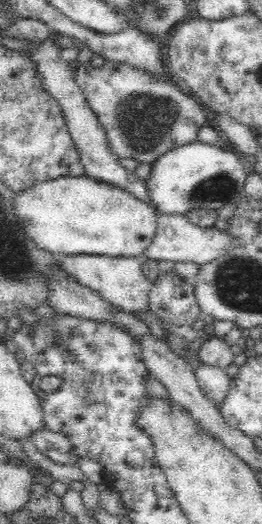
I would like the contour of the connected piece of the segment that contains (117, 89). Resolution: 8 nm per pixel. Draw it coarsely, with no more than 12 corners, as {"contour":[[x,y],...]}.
{"contour":[[86,62],[74,75],[119,158],[196,141],[204,105],[172,77]]}

